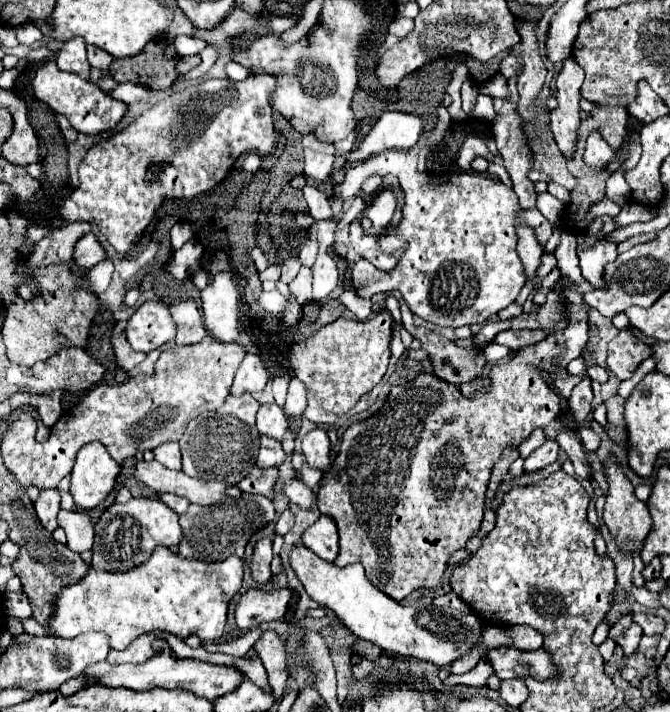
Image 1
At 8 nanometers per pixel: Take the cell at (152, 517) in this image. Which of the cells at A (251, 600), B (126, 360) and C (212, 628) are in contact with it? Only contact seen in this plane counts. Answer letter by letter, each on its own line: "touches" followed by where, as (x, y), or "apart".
A: apart
B: apart
C: touches (133, 566)

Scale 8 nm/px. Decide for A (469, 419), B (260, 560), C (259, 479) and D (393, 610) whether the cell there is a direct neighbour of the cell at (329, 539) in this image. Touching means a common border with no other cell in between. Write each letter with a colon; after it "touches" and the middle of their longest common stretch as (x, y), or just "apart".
A: touches (337, 532)
B: apart
C: apart
D: touches (316, 554)

